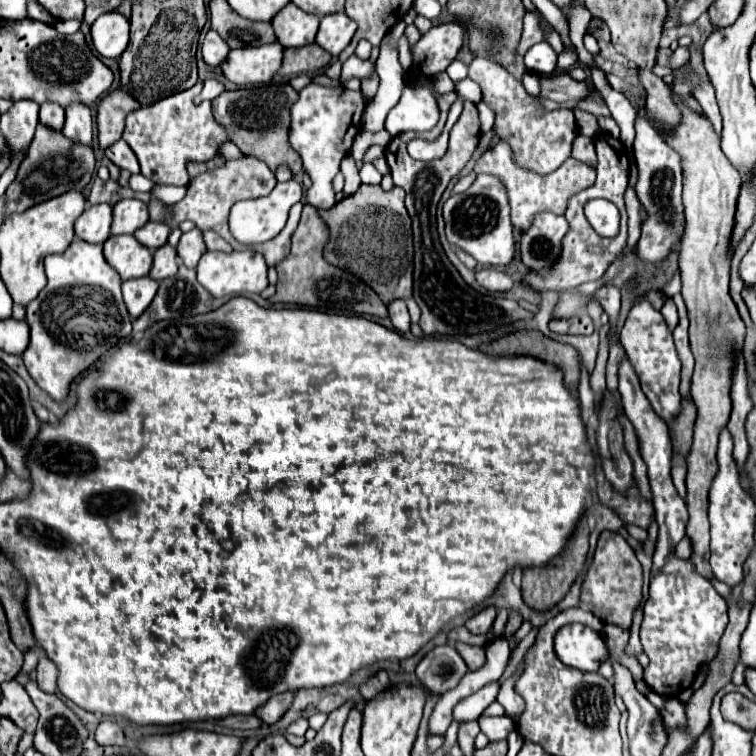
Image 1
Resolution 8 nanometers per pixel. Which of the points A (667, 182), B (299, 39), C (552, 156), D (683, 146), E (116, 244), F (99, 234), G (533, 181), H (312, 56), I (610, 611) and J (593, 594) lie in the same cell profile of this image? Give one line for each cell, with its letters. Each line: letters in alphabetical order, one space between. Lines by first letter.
A
B
C
D
E
F
G
H
I J

